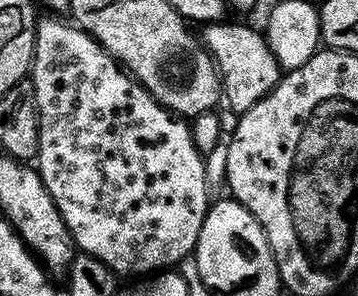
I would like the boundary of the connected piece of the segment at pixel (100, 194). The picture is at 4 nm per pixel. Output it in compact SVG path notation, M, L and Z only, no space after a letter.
M45 16L37 23L37 39L33 45L33 65L31 77L35 104L37 105L37 127L39 128L39 148L35 159L35 169L40 174L47 192L51 192L51 200L55 200L55 208L59 208L59 216L63 216L63 224L73 237L74 247L82 254L95 256L107 268L111 268L118 276L124 274L152 275L154 272L168 271L186 261L196 251L199 240L199 228L203 228L205 213L211 205L211 187L205 175L205 160L195 148L193 134L189 131L189 122L184 117L169 113L149 93L139 85L129 73L117 65L117 61L87 31L68 21L60 22L60 17Z

